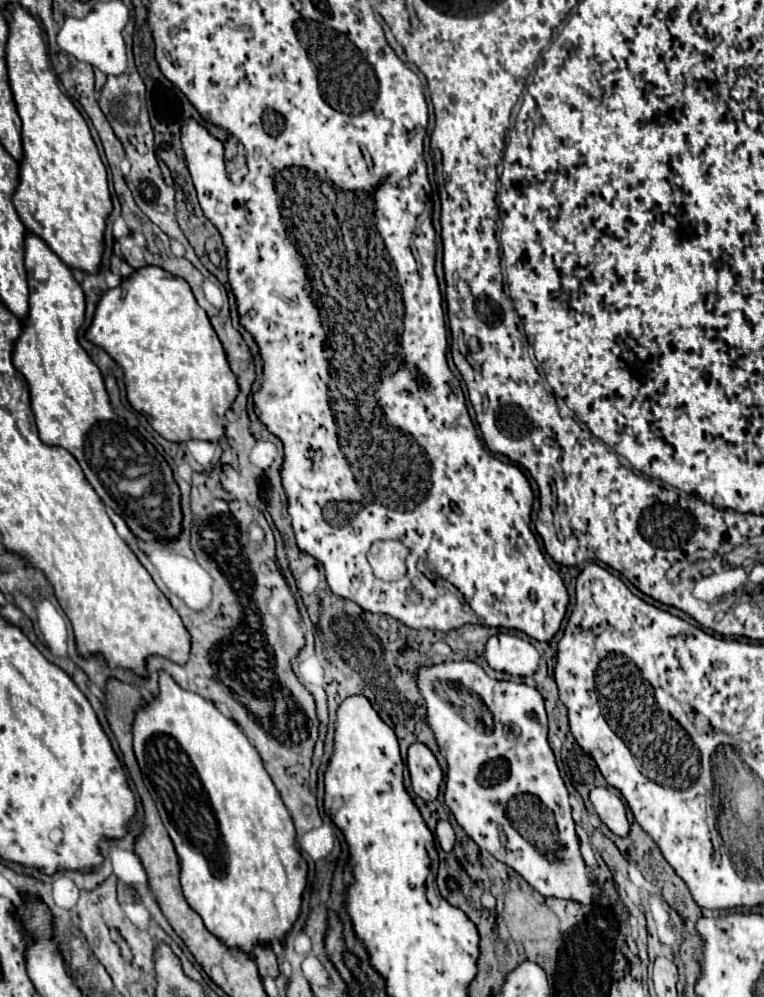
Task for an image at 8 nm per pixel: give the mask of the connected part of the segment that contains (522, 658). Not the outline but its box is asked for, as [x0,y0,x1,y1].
[484,634,540,676]

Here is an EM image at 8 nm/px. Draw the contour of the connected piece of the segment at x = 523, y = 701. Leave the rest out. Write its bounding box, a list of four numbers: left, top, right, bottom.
[418,662,600,904]

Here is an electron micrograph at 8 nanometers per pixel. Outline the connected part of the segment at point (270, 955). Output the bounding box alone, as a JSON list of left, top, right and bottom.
[254,948,280,980]

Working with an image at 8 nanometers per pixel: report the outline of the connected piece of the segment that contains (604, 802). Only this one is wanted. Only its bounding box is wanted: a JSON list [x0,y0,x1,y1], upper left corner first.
[590,788,630,836]

